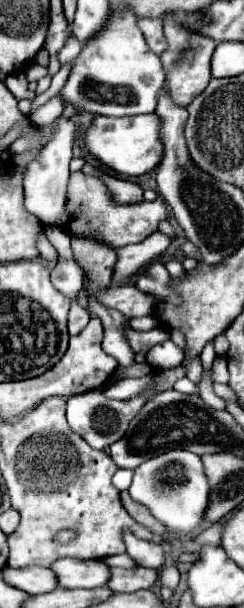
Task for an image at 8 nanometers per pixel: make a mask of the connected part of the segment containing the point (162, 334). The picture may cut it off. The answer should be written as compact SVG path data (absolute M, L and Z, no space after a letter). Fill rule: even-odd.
M126 327L126 331L128 331L130 347L134 349L134 353L140 353L140 355L146 355L148 349L150 349L152 345L160 343L162 339L170 339L170 333L164 331L164 329L160 329L160 327L152 329L152 331L146 331L146 333L136 333L136 331L132 331L130 327Z

